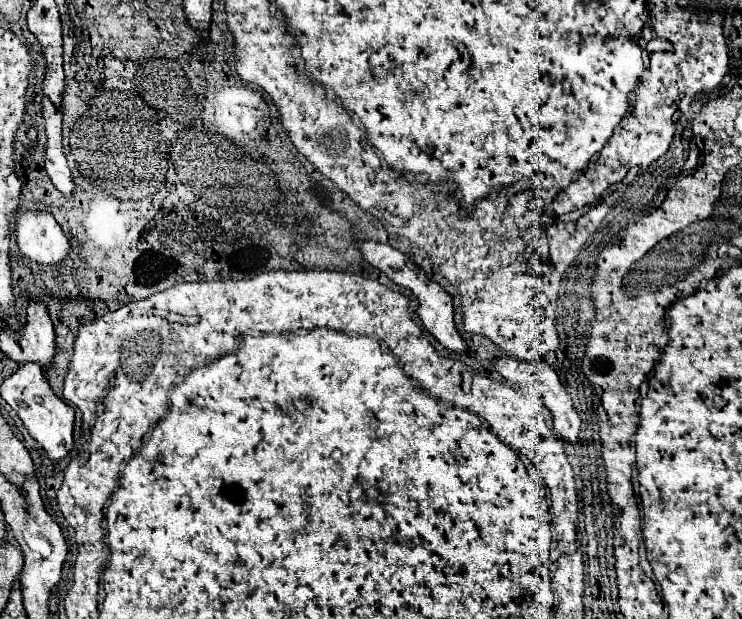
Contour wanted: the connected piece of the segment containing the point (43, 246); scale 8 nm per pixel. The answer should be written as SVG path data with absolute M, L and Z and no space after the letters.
M27 211L17 217L19 251L39 265L55 267L69 255L69 241L47 211Z

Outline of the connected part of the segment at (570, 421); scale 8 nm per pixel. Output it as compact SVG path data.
M501 357L501 359L495 361L495 369L499 371L499 375L501 375L503 379L507 379L507 381L511 381L511 383L517 383L517 385L537 385L539 391L541 391L541 397L543 397L543 401L545 401L545 405L547 405L547 409L553 413L553 427L555 427L555 431L561 435L561 439L567 441L567 443L573 443L573 445L579 441L581 419L579 419L579 415L577 415L577 411L575 411L575 407L573 407L573 403L571 403L569 393L567 393L565 387L561 385L557 373L555 373L547 363L543 363L543 361L533 361L533 363L529 363L529 361L517 361L517 359Z

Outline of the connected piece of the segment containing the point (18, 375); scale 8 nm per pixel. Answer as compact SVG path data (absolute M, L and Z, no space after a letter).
M27 363L21 365L11 377L7 377L1 385L1 397L17 411L19 419L23 421L29 435L45 449L51 461L65 459L73 449L73 427L75 427L75 413L73 409L63 403L51 391L45 373L39 365Z

